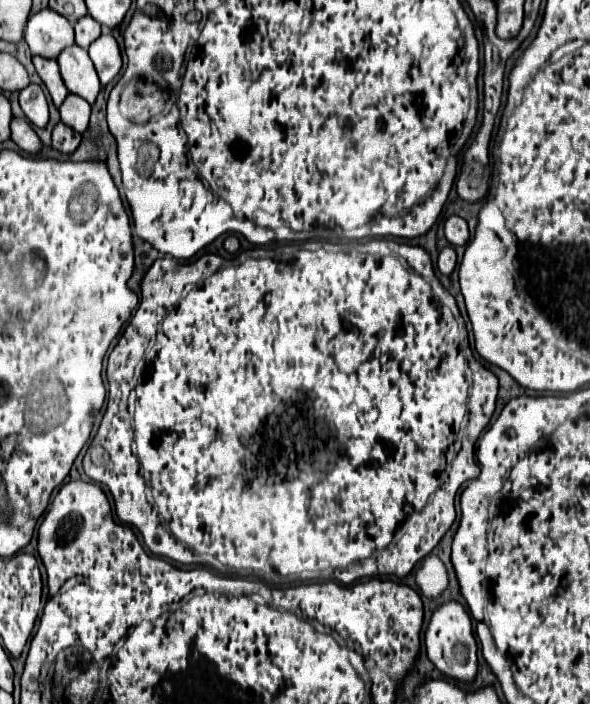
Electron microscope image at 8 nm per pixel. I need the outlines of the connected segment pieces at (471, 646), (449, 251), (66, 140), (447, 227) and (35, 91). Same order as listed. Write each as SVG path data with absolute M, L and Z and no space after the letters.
M446 602L434 610L428 630L426 630L426 652L430 662L446 676L452 676L458 682L472 684L478 672L478 643L472 634L472 622L468 612L458 602Z
M446 246L446 248L440 252L440 256L438 256L438 270L440 270L442 274L450 276L450 274L454 272L454 268L456 268L456 252L454 252L454 248Z
M62 122L52 132L52 148L58 150L58 152L62 152L62 154L72 154L78 148L80 140L82 140L80 134L76 134L74 130L70 130Z
M450 216L444 224L444 234L446 234L446 240L452 244L452 246L466 246L468 240L470 240L470 230L468 230L468 224L464 218L460 216Z
M30 84L20 92L20 106L28 122L32 122L38 128L46 128L50 120L48 102L46 102L44 90L38 84Z

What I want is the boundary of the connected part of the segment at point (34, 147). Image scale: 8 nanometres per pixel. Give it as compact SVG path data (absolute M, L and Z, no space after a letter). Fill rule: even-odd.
M12 120L12 140L28 154L40 154L44 144L26 120Z

